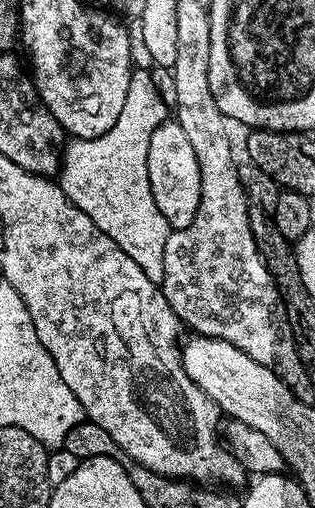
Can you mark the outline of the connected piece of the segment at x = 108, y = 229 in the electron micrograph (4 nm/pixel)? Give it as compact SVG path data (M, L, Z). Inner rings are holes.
M134 67L130 72L128 81L128 94L124 96L124 109L120 109L120 117L108 133L104 133L95 139L71 138L62 153L62 165L60 168L60 186L62 192L71 199L76 206L88 217L92 217L95 225L140 269L146 271L146 276L154 283L161 284L164 277L164 245L168 241L172 228L168 221L164 221L164 213L156 209L156 197L152 197L152 185L148 185L148 141L152 141L152 133L162 123L167 122L168 108L160 98L160 92L156 90L156 84L152 82L149 70L145 67Z

